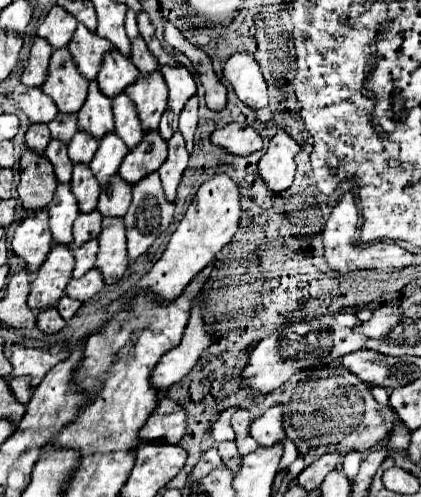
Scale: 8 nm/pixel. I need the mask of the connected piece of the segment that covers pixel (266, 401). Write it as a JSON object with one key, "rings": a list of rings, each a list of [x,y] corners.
{"rings":[[[300,371],[292,375],[280,389],[266,395],[260,403],[252,403],[250,415],[254,419],[262,417],[266,409],[272,405],[282,405],[282,427],[286,437],[296,443],[300,457],[304,457],[304,465],[308,467],[314,461],[314,455],[310,455],[310,447],[306,443],[334,443],[334,447],[326,447],[326,453],[338,451],[340,463],[338,469],[342,469],[344,455],[350,451],[370,451],[372,447],[386,441],[394,427],[394,411],[388,407],[382,407],[374,401],[368,385],[354,377],[350,371],[340,371],[336,375],[324,377],[324,379],[310,379],[312,375],[306,371]]]}

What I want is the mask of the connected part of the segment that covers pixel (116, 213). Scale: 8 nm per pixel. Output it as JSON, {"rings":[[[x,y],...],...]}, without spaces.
{"rings":[[[118,175],[110,181],[110,187],[102,189],[100,201],[98,201],[98,211],[104,217],[124,217],[132,201],[132,187],[126,187]]]}

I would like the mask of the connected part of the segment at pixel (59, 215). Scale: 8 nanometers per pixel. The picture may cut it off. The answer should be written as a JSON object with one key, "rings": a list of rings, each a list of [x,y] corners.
{"rings":[[[58,183],[54,199],[48,207],[52,241],[60,245],[72,245],[72,223],[78,217],[78,203],[68,183]]]}

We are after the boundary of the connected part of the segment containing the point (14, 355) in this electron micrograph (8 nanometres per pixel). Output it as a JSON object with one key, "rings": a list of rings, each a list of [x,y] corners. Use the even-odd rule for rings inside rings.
{"rings":[[[8,345],[4,349],[4,355],[12,363],[10,377],[30,377],[30,387],[38,387],[44,375],[60,361],[66,361],[70,351],[62,349],[60,353],[48,353],[40,349],[26,349],[22,345]]]}

